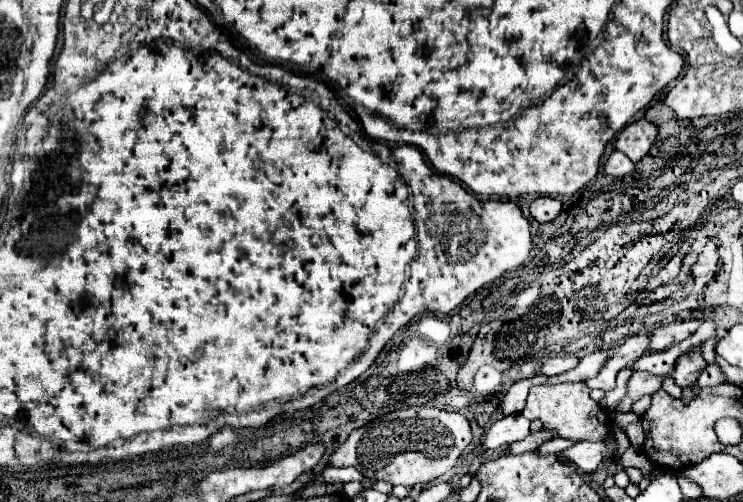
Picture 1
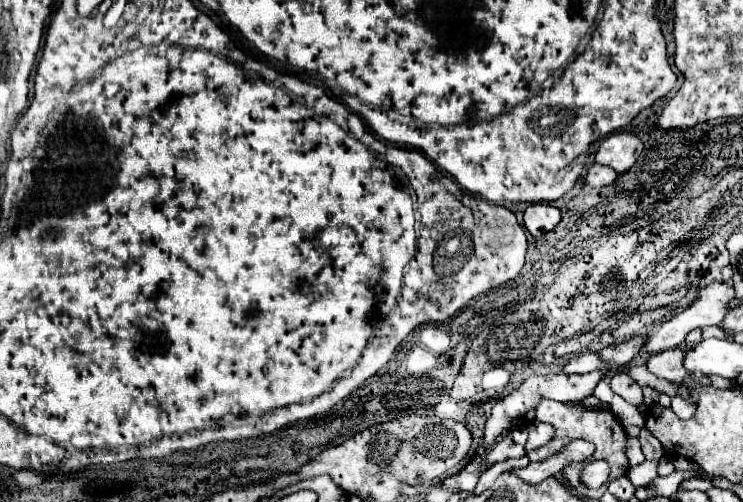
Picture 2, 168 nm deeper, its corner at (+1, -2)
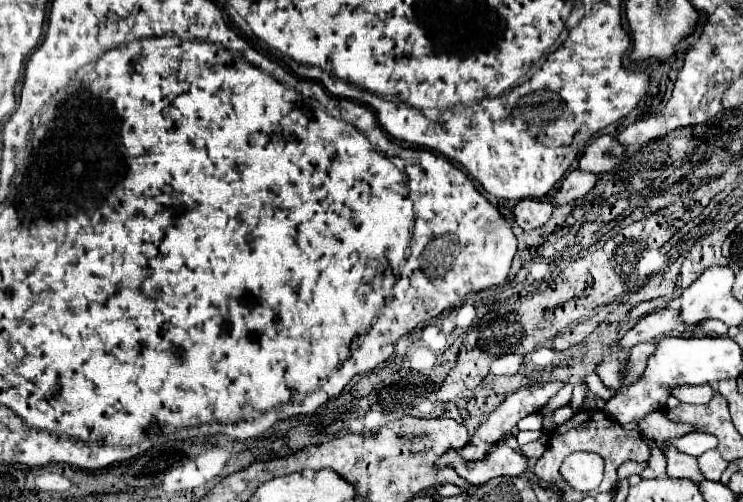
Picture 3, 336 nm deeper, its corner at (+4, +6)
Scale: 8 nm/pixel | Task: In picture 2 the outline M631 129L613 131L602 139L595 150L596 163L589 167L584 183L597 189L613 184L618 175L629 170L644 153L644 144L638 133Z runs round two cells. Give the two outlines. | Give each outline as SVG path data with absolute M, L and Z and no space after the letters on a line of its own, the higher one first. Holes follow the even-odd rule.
M630 130L613 131L602 139L596 146L596 148L599 147L599 151L595 150L596 163L611 166L618 175L633 167L644 153L644 144L635 130L627 132Z
M595 163L589 167L584 178L584 183L589 187L597 189L613 184L618 177L618 172L606 164Z

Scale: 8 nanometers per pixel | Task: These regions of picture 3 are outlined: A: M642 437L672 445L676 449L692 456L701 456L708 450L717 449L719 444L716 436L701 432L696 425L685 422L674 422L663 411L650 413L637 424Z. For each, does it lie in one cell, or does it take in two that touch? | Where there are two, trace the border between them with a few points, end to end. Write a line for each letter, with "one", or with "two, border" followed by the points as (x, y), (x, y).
A: two, border (698, 430), (680, 437), (662, 442)

